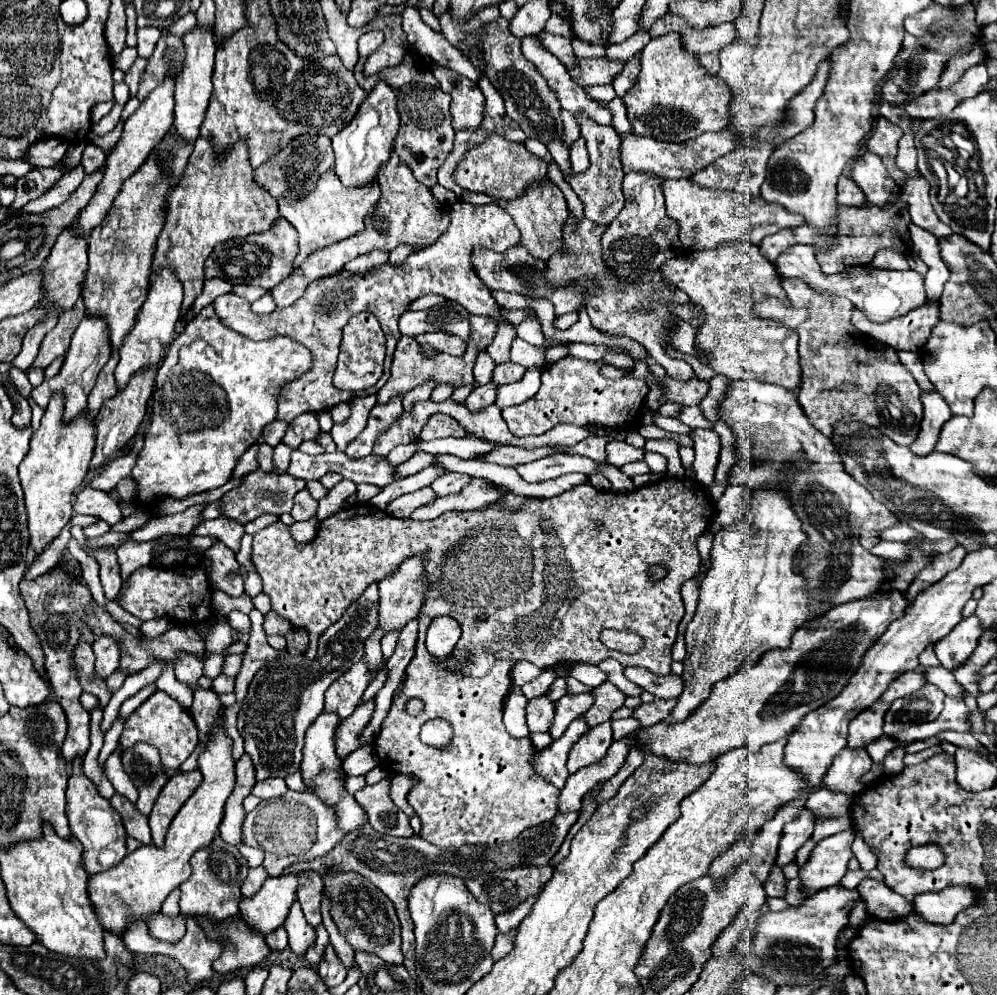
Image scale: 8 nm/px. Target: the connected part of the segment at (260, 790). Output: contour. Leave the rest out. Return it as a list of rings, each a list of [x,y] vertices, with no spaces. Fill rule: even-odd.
[[[269,778],[265,782],[257,782],[253,788],[253,794],[269,801],[269,798],[283,796],[287,792],[288,786],[283,778]]]

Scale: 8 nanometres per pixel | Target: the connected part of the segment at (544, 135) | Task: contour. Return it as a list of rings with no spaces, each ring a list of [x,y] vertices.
[[[499,16],[497,20],[481,26],[477,32],[467,34],[465,40],[459,42],[459,50],[463,56],[469,56],[469,50],[477,48],[481,56],[485,58],[485,74],[489,82],[497,88],[497,92],[503,96],[507,114],[523,128],[523,132],[529,138],[539,138],[541,142],[549,142],[553,138],[559,138],[563,132],[563,124],[559,118],[559,102],[555,94],[549,90],[545,78],[537,72],[537,68],[523,56],[521,52],[521,40],[515,38],[509,32],[509,20]]]

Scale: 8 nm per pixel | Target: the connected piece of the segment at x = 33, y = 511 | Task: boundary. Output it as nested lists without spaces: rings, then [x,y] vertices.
[[[61,392],[53,394],[45,414],[41,418],[39,430],[31,436],[31,450],[25,456],[25,460],[19,466],[21,486],[25,492],[25,506],[29,514],[29,534],[31,534],[31,546],[39,554],[45,550],[49,542],[53,542],[61,528],[71,520],[73,508],[71,508],[71,496],[83,482],[89,470],[89,460],[93,456],[95,448],[95,430],[93,420],[87,418],[87,414],[81,414],[73,418],[71,422],[63,420],[65,410],[65,398]]]

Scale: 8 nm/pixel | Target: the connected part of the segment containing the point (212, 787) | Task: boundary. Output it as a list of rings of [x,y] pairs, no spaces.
[[[221,718],[219,726],[213,730],[213,738],[207,742],[207,750],[199,756],[199,770],[203,774],[203,782],[173,818],[163,848],[141,846],[135,852],[129,852],[121,864],[89,878],[89,900],[101,926],[111,934],[121,938],[127,932],[129,924],[139,920],[147,922],[149,916],[157,914],[169,892],[191,876],[189,858],[215,838],[215,830],[223,820],[223,806],[235,786],[231,740],[221,728]]]

